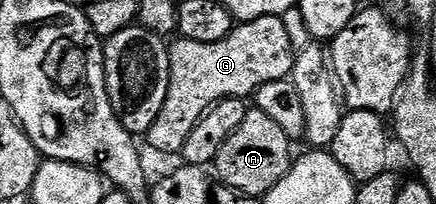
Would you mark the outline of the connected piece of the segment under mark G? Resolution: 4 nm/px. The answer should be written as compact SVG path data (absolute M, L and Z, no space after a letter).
M264 16L238 23L223 38L223 42L191 42L180 38L169 44L169 89L167 102L163 102L163 110L159 110L159 118L155 118L155 126L147 133L147 141L157 152L173 152L179 154L183 150L183 142L187 142L187 134L195 130L209 109L214 108L220 100L240 100L256 94L267 82L288 80L293 75L295 49L291 42L291 34L287 34L284 19L279 16Z

